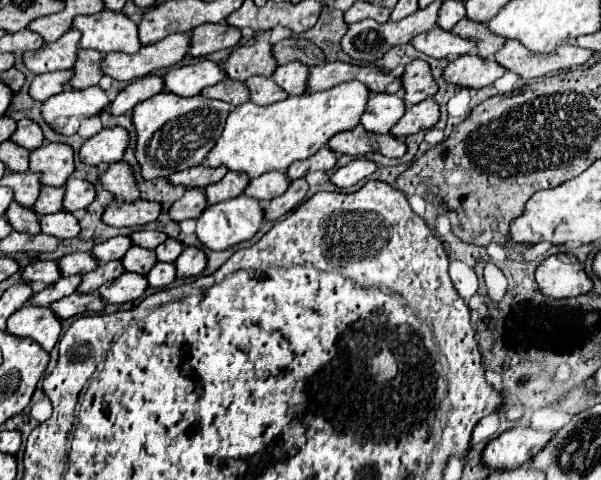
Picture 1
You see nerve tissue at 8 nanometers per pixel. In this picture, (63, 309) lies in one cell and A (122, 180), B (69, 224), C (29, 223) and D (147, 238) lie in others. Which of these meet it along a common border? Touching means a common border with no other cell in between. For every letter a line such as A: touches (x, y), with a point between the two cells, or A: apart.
A: apart
B: apart
C: apart
D: apart

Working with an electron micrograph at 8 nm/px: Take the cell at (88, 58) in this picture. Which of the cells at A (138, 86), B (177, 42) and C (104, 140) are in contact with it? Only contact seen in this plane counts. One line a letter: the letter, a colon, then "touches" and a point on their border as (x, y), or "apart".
A: apart
B: touches (100, 65)
C: apart

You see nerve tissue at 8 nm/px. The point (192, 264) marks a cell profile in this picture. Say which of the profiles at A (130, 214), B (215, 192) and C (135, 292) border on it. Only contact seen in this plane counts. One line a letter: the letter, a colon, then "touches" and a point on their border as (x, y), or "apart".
A: apart
B: apart
C: apart

